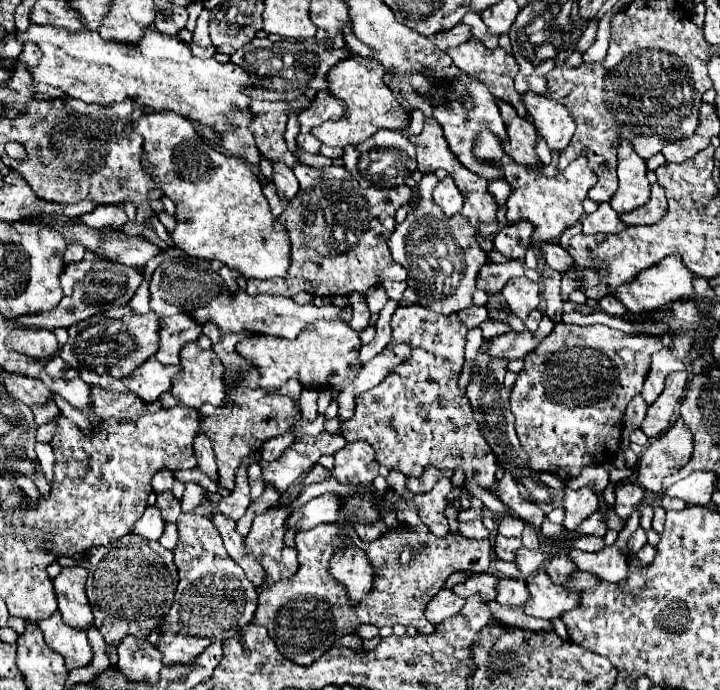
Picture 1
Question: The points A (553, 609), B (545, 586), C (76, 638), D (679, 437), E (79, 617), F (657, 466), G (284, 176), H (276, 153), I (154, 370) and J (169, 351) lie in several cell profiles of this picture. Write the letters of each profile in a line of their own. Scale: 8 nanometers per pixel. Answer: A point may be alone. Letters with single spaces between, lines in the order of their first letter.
A B
C
D F
E
G
H
I
J

